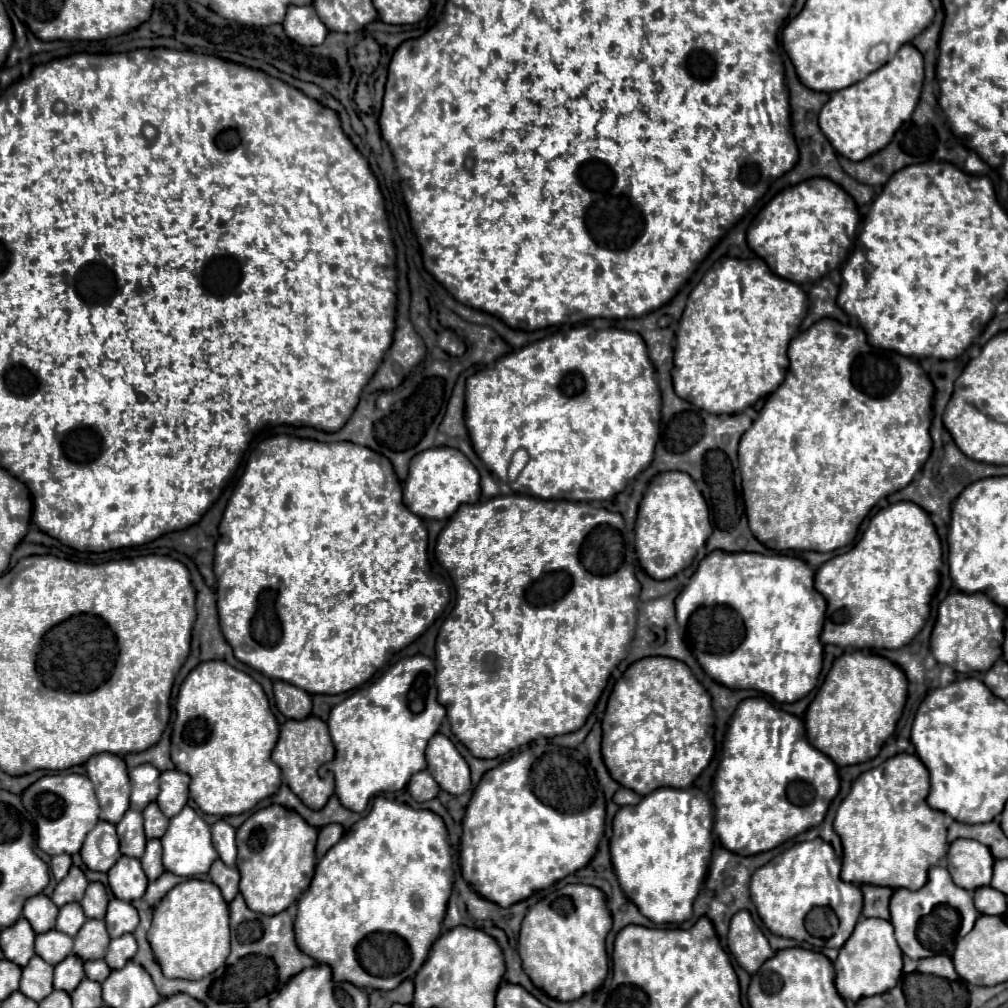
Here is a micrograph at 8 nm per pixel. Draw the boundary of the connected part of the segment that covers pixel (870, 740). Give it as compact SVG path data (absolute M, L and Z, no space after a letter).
M862 650L844 652L834 660L824 684L806 710L804 726L808 742L818 746L836 766L850 766L876 758L902 716L906 688L908 680L904 672L890 660Z

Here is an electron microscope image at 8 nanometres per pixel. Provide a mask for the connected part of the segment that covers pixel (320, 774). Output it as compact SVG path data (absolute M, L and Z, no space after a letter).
M310 716L306 720L286 720L280 728L280 740L272 752L272 760L280 766L284 782L290 790L312 810L326 806L328 798L334 794L334 774L326 762L334 758L334 744L328 732L328 726Z

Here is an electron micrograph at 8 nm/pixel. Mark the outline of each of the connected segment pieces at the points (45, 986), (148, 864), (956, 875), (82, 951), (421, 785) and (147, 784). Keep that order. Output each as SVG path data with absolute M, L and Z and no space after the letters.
M34 956L28 966L22 968L22 980L20 980L20 992L32 998L34 1002L40 1002L52 992L52 966L44 962L40 956Z
M148 840L146 844L146 852L142 856L142 868L148 876L150 882L154 882L158 876L164 874L164 866L162 866L162 846L160 840Z
M958 838L948 850L948 872L954 884L964 890L976 890L978 886L990 886L994 857L986 846L974 840Z
M88 920L80 932L74 936L74 954L86 960L104 958L106 948L110 944L110 936L106 932L104 920Z
M422 770L418 774L414 774L414 778L410 778L408 782L408 792L412 794L412 798L416 802L428 802L432 798L436 798L436 794L440 792L438 784L434 782L432 774L428 770Z
M142 764L136 766L134 770L130 770L130 784L132 784L132 792L130 792L130 802L136 808L146 808L150 802L156 800L158 796L158 778L160 778L160 770L154 768L152 764Z

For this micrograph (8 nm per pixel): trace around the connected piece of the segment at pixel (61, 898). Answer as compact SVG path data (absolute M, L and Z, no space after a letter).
M72 866L68 876L64 880L60 880L58 886L54 888L52 902L56 906L64 906L64 904L70 904L70 902L80 902L86 886L88 886L88 880L86 880L84 872L78 866Z

